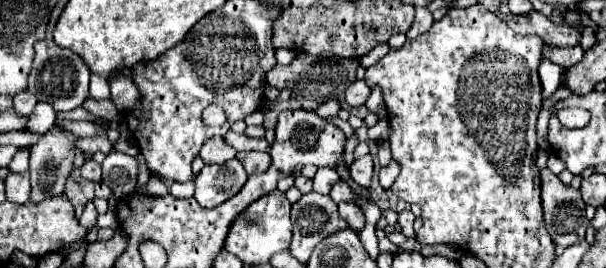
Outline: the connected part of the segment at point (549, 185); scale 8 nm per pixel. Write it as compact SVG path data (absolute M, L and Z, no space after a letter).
M550 169L542 171L542 205L546 231L556 247L566 249L584 239L588 219L580 191L564 185Z

